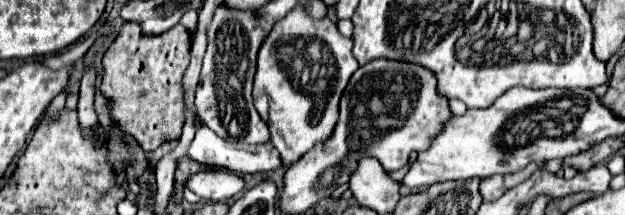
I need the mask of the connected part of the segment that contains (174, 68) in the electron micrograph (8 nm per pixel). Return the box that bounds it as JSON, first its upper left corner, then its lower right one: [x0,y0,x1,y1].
[100,22,190,152]

